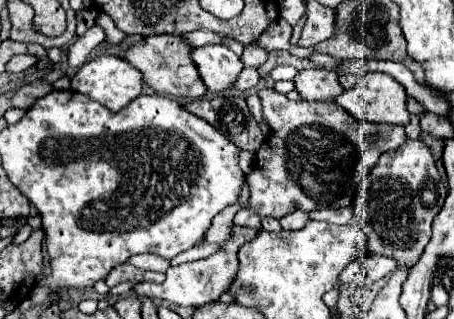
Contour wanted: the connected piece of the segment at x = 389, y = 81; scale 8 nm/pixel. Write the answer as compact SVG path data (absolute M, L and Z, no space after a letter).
M366 72L362 78L358 78L354 88L344 90L336 98L336 104L340 104L346 112L356 116L358 120L406 126L410 122L410 114L406 110L406 100L408 100L408 94L398 80L394 80L392 76L388 76L384 72Z

